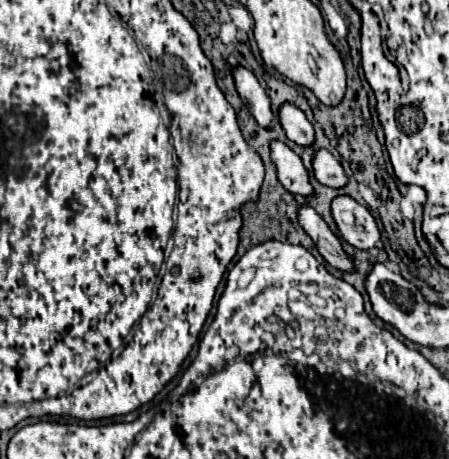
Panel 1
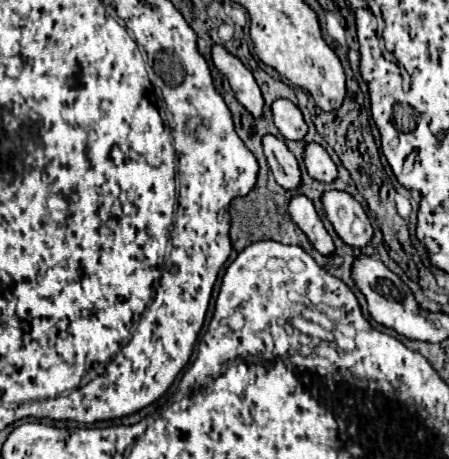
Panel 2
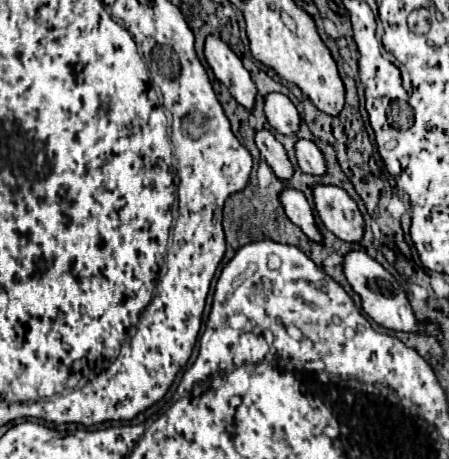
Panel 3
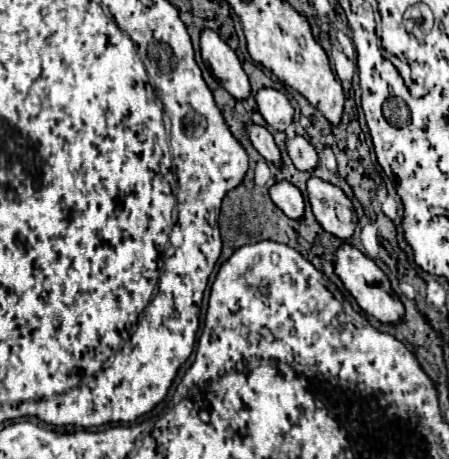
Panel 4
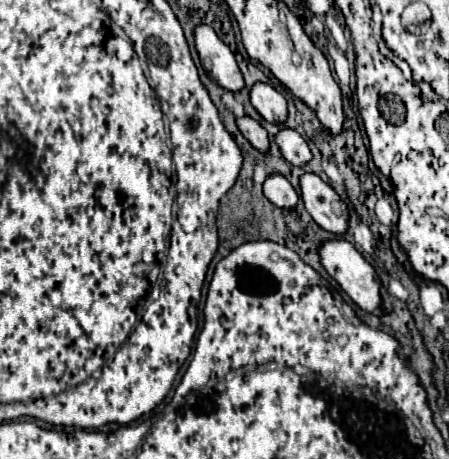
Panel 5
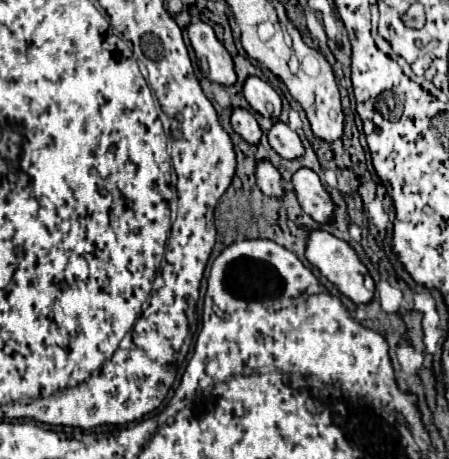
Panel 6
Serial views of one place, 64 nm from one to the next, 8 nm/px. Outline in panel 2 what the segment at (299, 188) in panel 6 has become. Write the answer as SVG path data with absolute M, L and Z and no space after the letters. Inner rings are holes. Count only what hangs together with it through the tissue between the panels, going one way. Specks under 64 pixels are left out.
M340 190L324 192L322 204L336 234L346 244L364 248L372 242L374 228L370 224L370 218L366 210L348 192L340 192Z

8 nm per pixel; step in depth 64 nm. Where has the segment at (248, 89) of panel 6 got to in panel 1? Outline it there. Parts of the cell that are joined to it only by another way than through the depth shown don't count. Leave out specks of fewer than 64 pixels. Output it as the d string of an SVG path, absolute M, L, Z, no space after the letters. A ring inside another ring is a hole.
M284 104L280 108L280 124L286 130L288 140L300 146L314 146L314 140L316 140L314 126L308 122L304 112L294 104Z

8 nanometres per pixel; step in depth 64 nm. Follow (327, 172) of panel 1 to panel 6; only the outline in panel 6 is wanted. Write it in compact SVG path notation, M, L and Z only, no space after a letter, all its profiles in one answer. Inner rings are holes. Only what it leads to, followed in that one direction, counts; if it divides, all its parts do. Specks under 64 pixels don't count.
M276 122L268 132L268 140L270 140L270 146L286 160L304 156L304 146L300 136L292 128L288 128L288 124Z

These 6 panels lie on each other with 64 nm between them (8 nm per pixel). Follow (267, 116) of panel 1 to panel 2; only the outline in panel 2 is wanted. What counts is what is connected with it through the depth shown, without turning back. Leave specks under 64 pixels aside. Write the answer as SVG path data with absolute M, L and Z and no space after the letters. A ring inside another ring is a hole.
M222 46L212 48L212 60L214 60L216 68L230 80L230 86L232 86L238 102L254 118L262 118L262 114L264 114L264 98L262 98L260 86L256 84L252 72L236 56L226 52L226 48L222 48Z

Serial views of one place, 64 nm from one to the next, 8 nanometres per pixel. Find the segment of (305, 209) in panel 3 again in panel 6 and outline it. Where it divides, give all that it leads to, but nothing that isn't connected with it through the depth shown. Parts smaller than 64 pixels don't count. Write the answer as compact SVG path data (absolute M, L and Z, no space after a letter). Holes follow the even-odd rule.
M260 162L256 168L256 178L260 190L270 198L284 198L284 186L280 172L270 162Z

